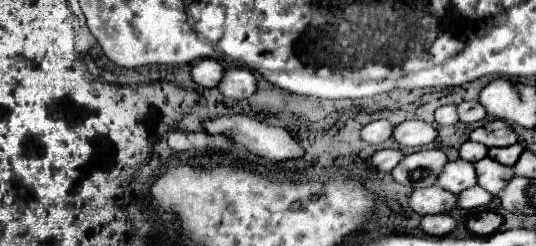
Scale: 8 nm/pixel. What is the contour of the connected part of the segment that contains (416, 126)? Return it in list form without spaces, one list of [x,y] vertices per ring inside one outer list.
[[[404,121],[394,127],[392,137],[400,145],[420,147],[420,145],[428,145],[436,139],[436,129],[424,121]]]

